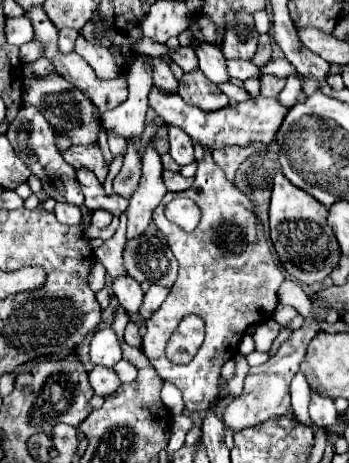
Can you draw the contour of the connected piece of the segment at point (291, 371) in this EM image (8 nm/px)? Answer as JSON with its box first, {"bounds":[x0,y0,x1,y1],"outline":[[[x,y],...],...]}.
{"bounds":[224,320,320,432],"outline":[[[306,320],[302,328],[298,328],[282,346],[280,350],[262,366],[256,366],[248,372],[246,380],[244,380],[244,390],[240,396],[236,396],[230,404],[226,404],[224,408],[224,422],[234,430],[234,432],[240,432],[244,428],[250,428],[250,426],[258,426],[270,418],[276,418],[276,416],[288,416],[292,418],[294,422],[298,422],[294,410],[292,410],[292,404],[290,404],[290,380],[294,378],[294,374],[298,372],[300,368],[300,362],[304,360],[306,356],[306,348],[310,344],[310,340],[316,336],[316,332],[320,330],[318,322],[314,320]]]}

